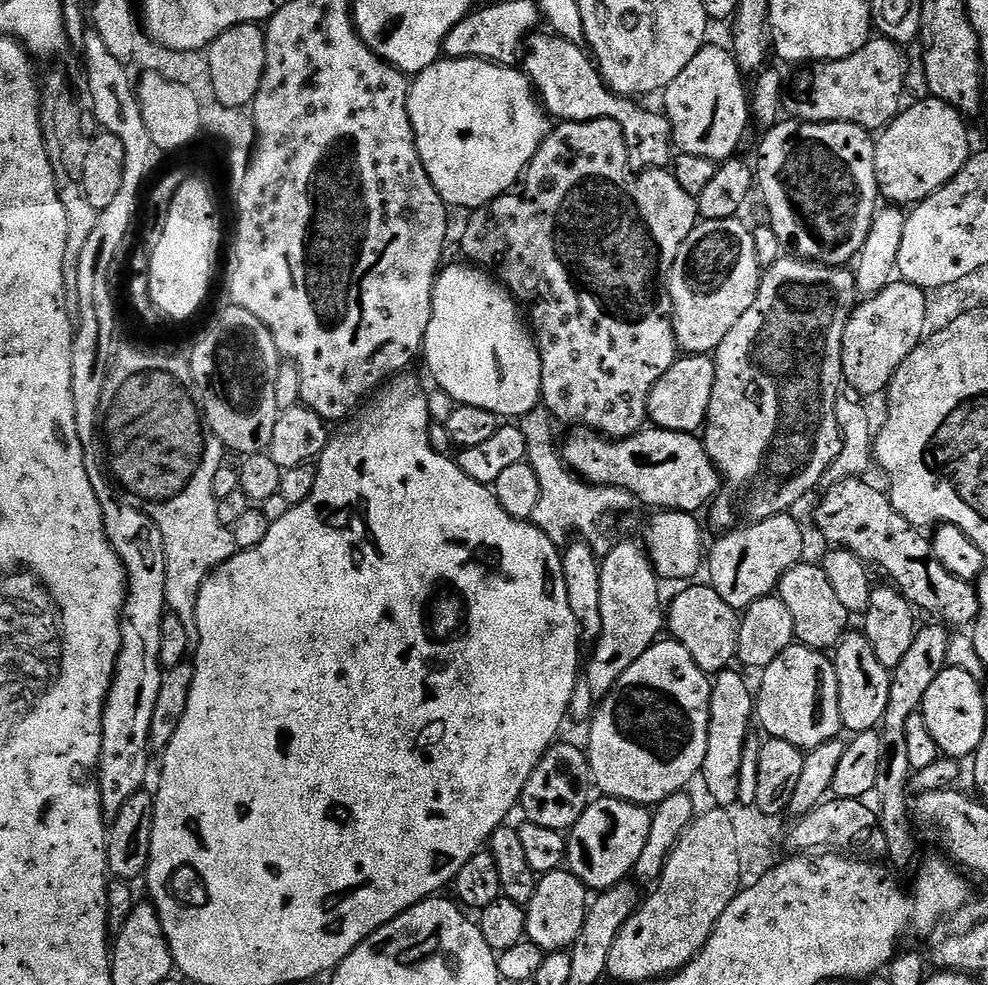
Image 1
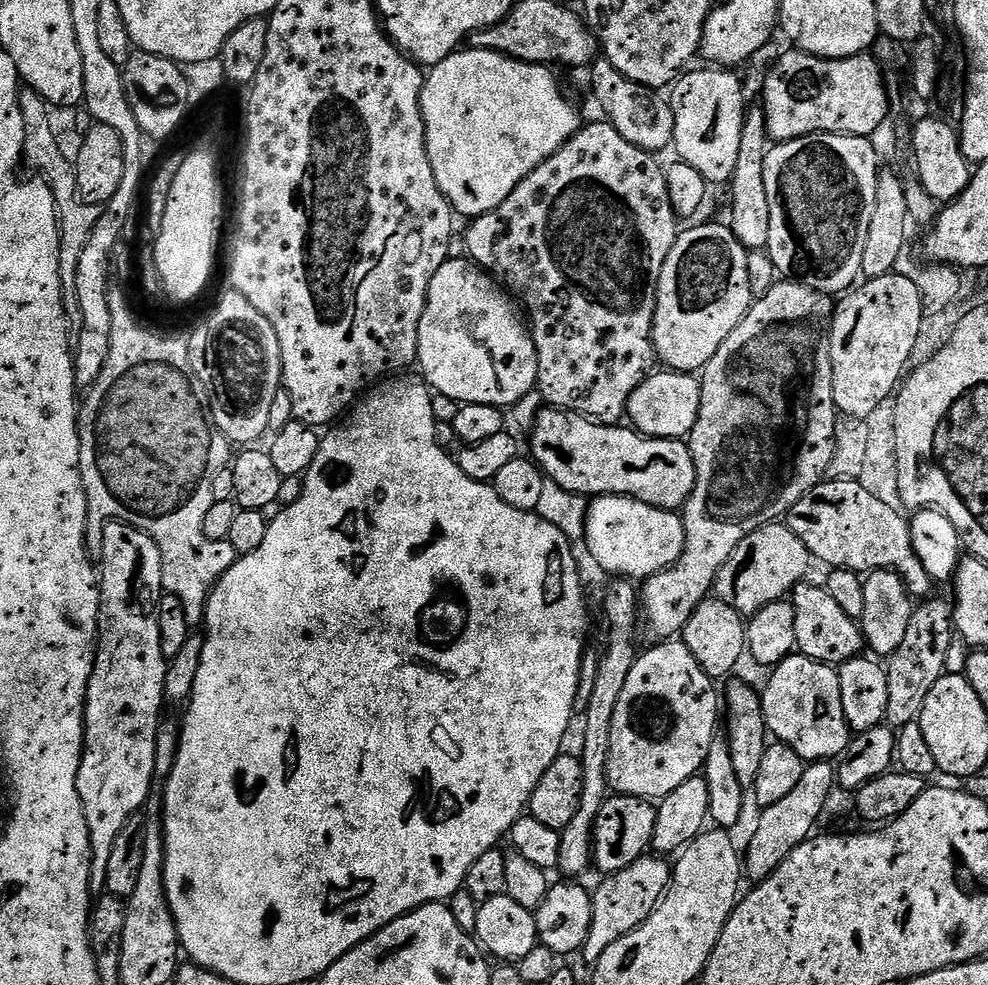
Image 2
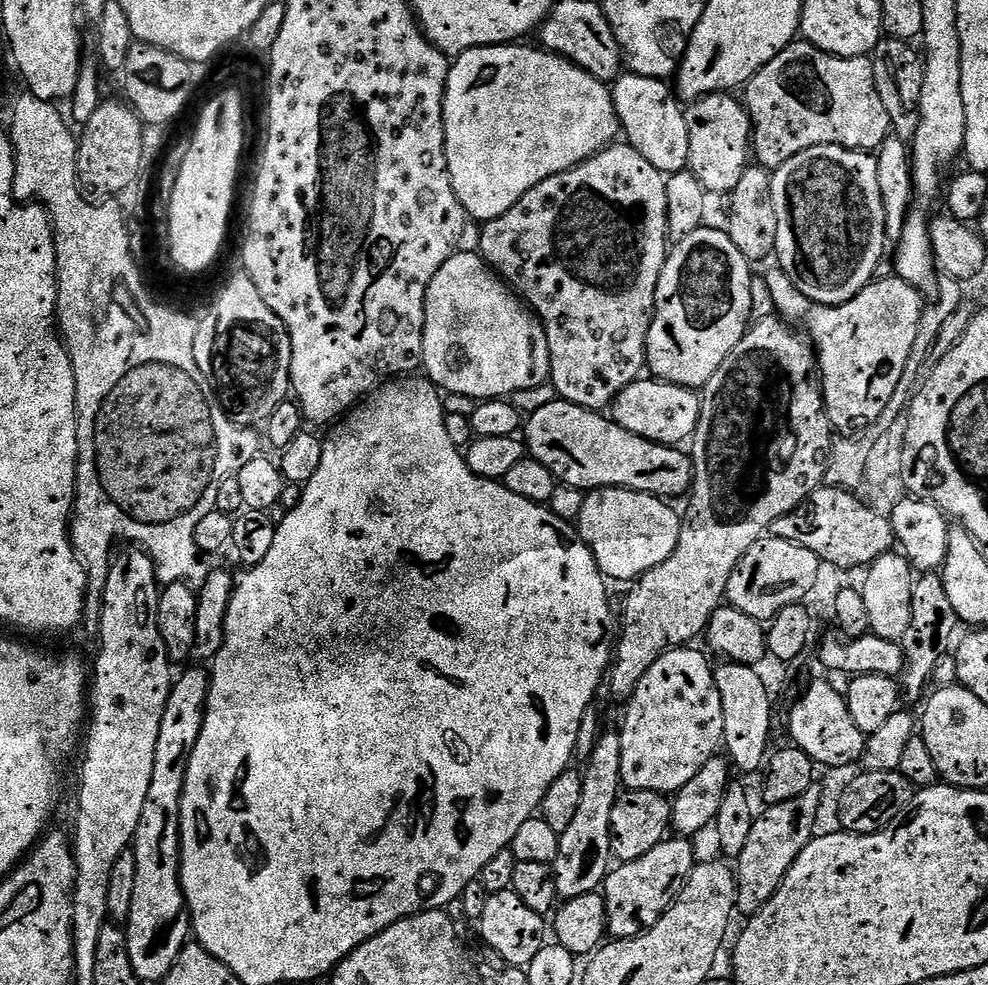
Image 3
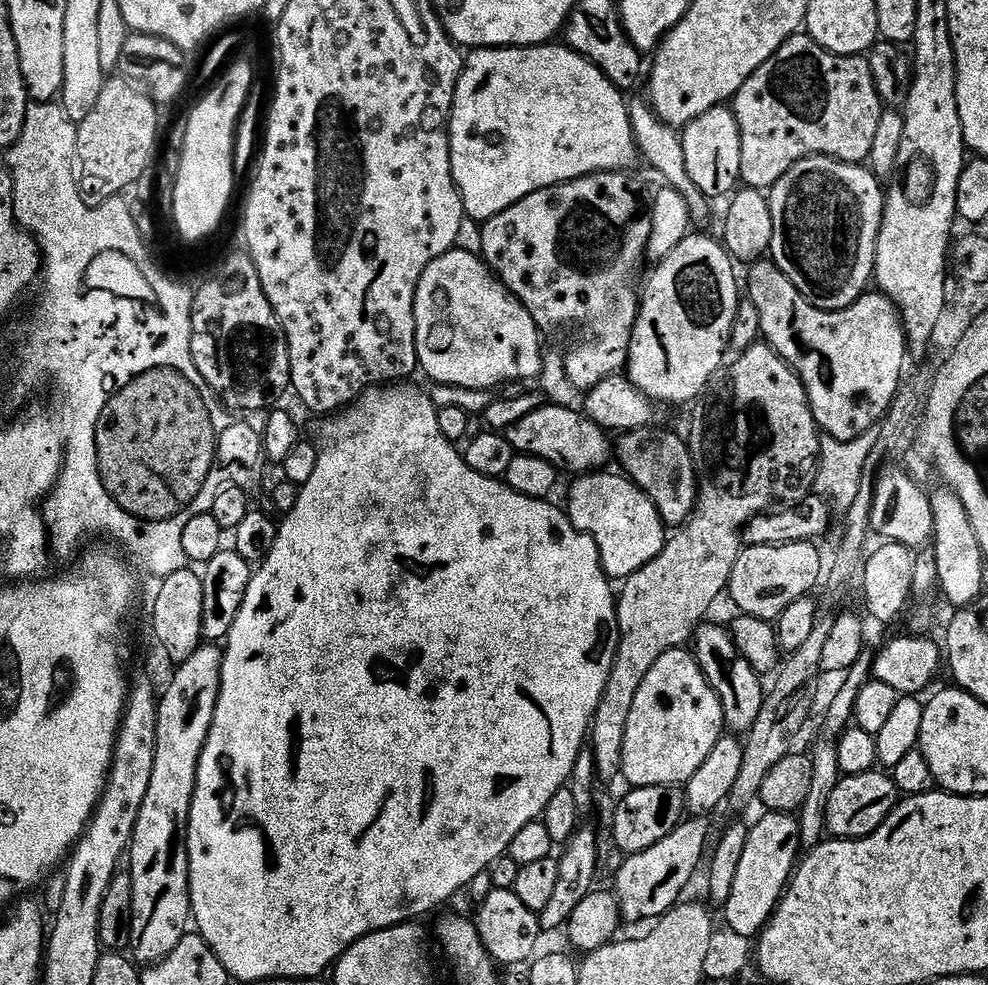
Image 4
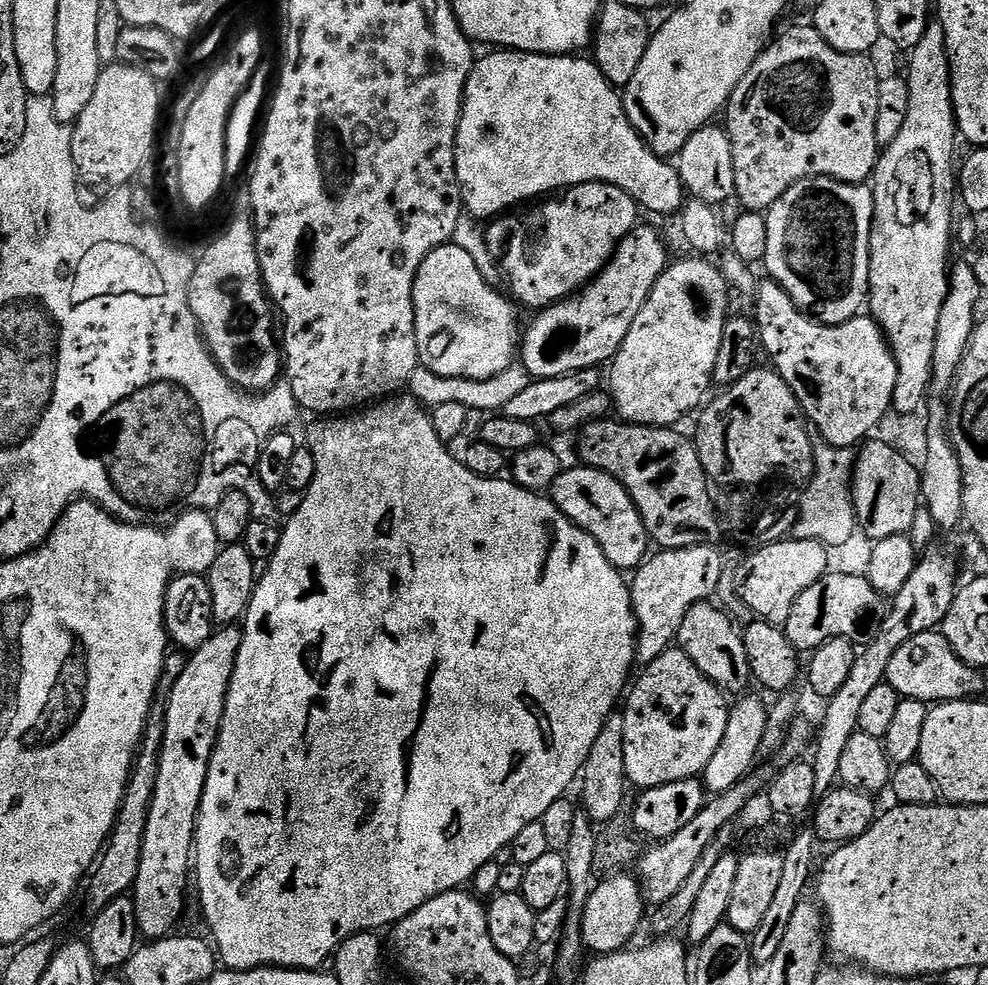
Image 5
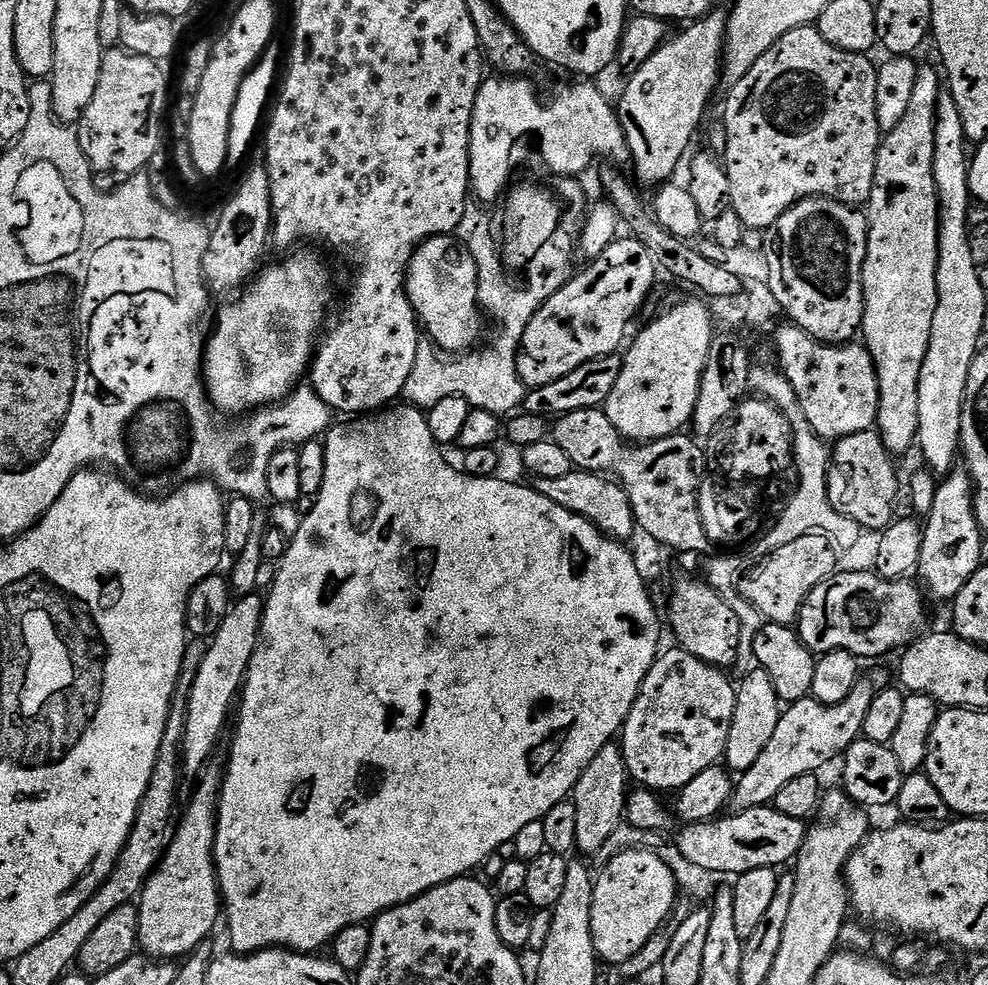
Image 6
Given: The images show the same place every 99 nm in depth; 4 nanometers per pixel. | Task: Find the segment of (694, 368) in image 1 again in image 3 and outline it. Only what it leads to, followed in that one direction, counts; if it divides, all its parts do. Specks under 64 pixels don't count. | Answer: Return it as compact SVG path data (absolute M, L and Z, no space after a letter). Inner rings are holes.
M637 379L617 394L610 405L610 418L628 433L652 443L675 447L689 441L700 417L699 397L689 388L644 379Z

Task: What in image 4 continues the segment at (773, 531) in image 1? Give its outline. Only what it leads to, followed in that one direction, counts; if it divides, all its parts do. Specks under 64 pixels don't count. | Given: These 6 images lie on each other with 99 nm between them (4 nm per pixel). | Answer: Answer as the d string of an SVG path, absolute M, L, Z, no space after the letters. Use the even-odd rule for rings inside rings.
M807 542L745 547L738 562L734 562L734 570L726 589L727 595L732 595L733 602L745 616L762 618L769 622L779 620L786 606L805 599L811 593L808 591L816 583L821 583L820 552L816 546L815 543Z

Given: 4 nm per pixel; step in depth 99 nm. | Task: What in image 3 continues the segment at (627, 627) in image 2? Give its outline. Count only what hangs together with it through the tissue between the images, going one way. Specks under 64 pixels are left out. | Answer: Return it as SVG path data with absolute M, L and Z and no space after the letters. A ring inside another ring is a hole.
M597 739L592 753L582 768L582 798L578 802L578 810L574 813L574 818L571 820L569 828L565 832L560 833L558 858L551 864L554 882L556 883L556 895L561 901L582 898L582 894L590 894L597 891L608 877L610 871L608 860L611 861L613 859L612 844L609 842L610 814L614 810L616 799L621 794L619 739Z

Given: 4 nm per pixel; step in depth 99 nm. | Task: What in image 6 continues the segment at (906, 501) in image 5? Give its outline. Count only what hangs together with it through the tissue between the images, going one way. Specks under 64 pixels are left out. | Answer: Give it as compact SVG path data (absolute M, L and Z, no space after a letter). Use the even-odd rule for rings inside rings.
M879 431L850 434L835 441L828 465L828 497L830 506L834 506L838 514L858 522L861 529L883 530L897 515L896 499L899 496L902 496L902 476L893 453L884 445Z

